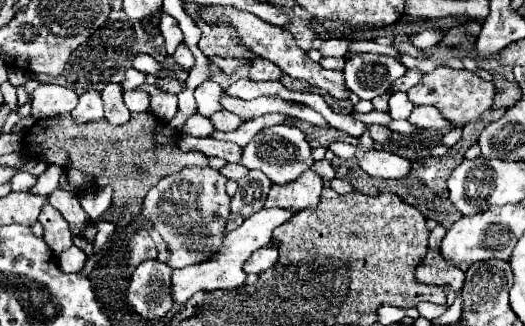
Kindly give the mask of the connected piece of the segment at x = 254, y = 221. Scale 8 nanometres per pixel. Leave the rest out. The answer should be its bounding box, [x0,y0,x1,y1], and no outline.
[171,209,293,303]

